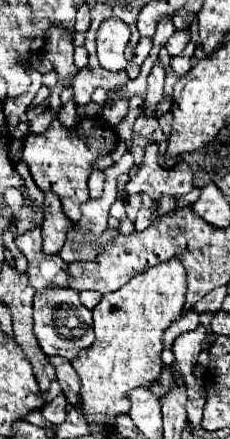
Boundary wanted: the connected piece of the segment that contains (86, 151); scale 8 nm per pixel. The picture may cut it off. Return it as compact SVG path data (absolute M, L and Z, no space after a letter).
M85 117L79 121L77 129L69 133L59 123L53 123L49 131L43 135L29 133L23 143L23 163L27 165L33 181L39 185L41 191L55 193L61 203L65 215L77 223L81 219L81 205L89 201L87 179L91 175L91 163L101 157L109 155L117 147L117 137L107 123L101 123L99 117Z

